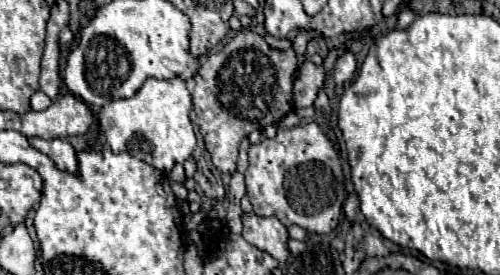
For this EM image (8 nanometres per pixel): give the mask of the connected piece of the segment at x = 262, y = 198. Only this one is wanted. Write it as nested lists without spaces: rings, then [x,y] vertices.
[[[306,123],[294,129],[278,129],[278,135],[274,139],[264,139],[258,145],[250,145],[248,157],[250,157],[250,167],[244,175],[246,175],[248,199],[256,215],[278,217],[284,225],[298,225],[308,233],[330,233],[336,229],[340,221],[342,201],[346,199],[344,177],[338,153],[334,151],[330,139],[316,123]]]

